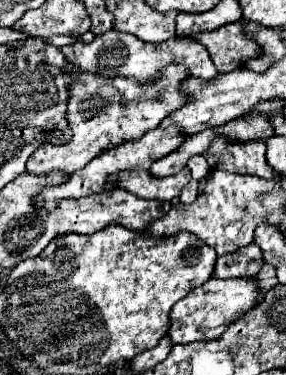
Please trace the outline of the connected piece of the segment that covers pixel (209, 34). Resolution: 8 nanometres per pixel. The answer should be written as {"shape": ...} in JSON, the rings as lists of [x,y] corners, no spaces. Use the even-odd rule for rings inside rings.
{"shape":[[[242,21],[228,23],[216,31],[204,31],[202,37],[192,37],[208,49],[218,73],[234,71],[238,67],[244,67],[248,59],[258,59],[264,55],[262,47],[246,35]]]}

